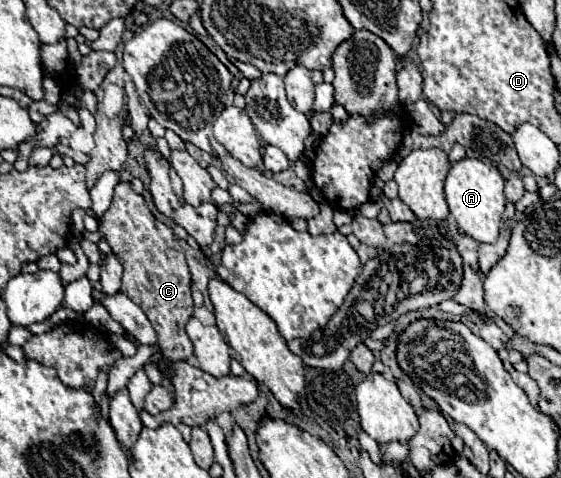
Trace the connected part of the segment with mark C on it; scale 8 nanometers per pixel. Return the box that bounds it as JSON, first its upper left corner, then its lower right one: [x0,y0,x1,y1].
[79,180,194,380]

